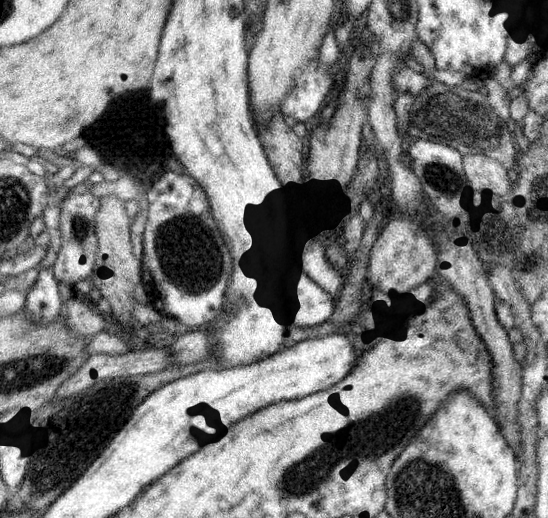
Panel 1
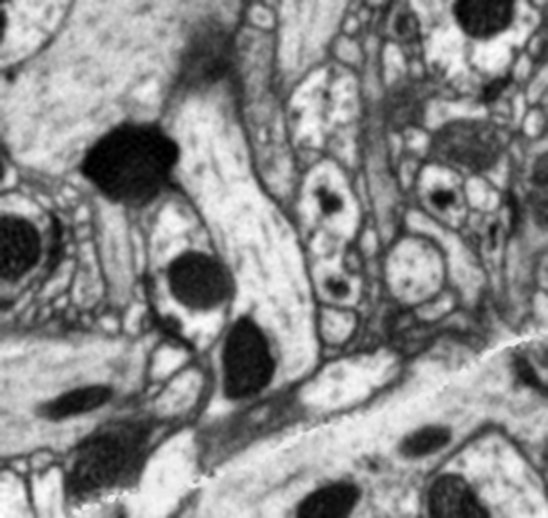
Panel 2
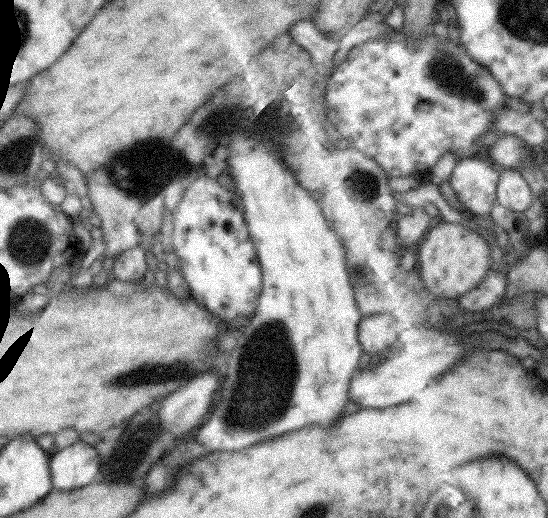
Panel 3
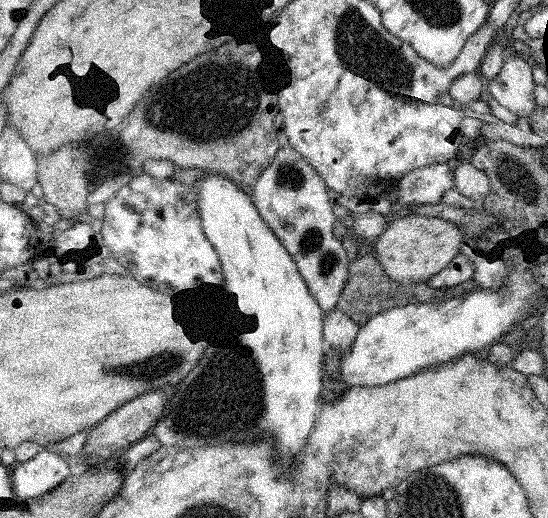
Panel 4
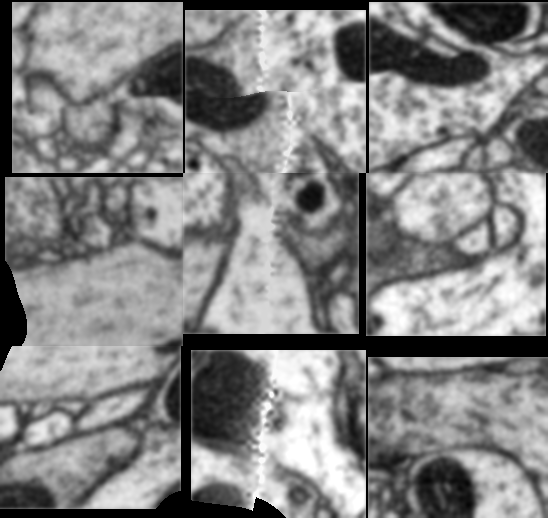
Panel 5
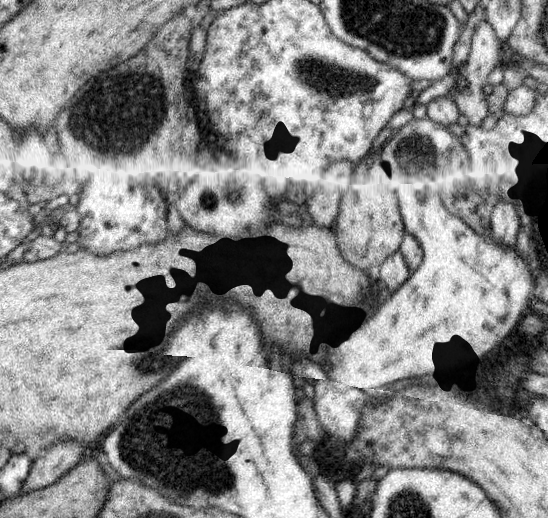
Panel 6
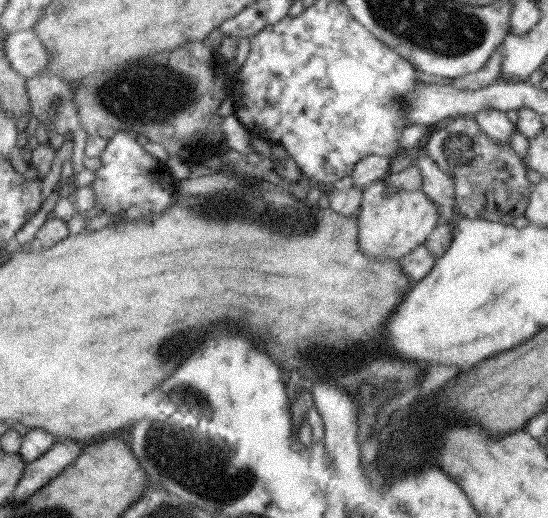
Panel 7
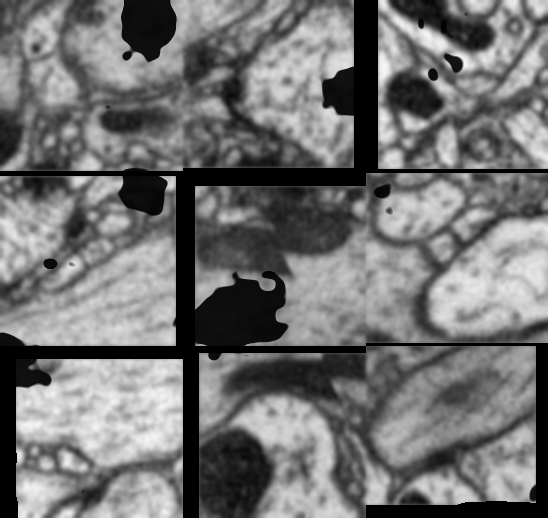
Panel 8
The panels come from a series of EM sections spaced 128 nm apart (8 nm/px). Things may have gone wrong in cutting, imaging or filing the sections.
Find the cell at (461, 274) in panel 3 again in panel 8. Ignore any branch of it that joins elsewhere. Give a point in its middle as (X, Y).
(412, 216)

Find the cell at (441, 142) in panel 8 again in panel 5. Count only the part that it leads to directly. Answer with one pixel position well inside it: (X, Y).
(532, 287)

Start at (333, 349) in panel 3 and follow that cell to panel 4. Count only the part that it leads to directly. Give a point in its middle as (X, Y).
(264, 369)

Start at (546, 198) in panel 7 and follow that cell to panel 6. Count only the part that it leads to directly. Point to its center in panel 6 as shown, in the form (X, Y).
(505, 224)

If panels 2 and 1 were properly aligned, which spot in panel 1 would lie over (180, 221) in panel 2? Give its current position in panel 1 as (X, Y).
(173, 189)

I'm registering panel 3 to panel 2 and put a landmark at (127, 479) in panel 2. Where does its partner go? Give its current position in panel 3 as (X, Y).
(148, 461)

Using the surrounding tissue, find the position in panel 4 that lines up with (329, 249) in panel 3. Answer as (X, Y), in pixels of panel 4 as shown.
(279, 243)

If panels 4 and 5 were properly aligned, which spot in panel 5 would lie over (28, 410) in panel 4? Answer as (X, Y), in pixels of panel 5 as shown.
(53, 371)

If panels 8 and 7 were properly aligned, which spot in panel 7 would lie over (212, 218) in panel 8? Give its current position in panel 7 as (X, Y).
(167, 183)

